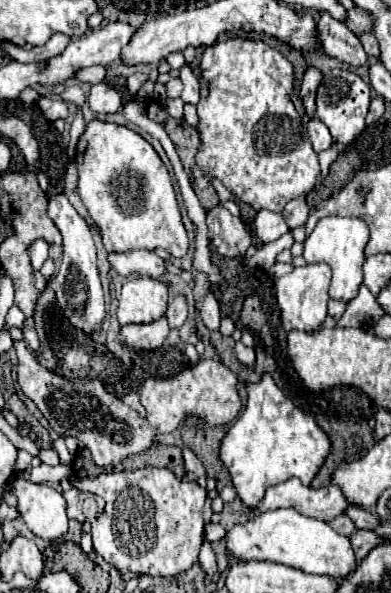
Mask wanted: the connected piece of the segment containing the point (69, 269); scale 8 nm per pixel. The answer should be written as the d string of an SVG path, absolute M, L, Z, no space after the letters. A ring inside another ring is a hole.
M56 194L50 198L48 216L54 220L54 224L58 226L64 238L62 264L58 268L58 274L52 280L52 286L58 298L58 306L76 330L82 330L84 334L94 336L102 330L106 310L104 310L104 292L102 292L98 266L96 266L96 246L92 240L92 232L86 220L76 212L76 208L68 202L64 194Z

